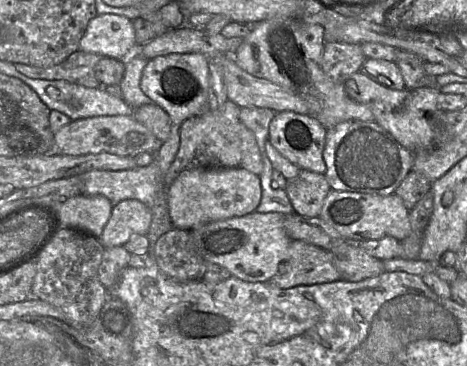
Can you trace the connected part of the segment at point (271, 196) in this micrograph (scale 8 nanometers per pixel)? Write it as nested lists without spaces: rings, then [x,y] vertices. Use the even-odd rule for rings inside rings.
[[[261,153],[261,157],[263,162],[263,170],[259,175],[261,199],[255,211],[260,213],[279,212],[284,215],[293,214],[295,211],[285,189],[274,189],[271,186],[274,168],[267,154]]]

